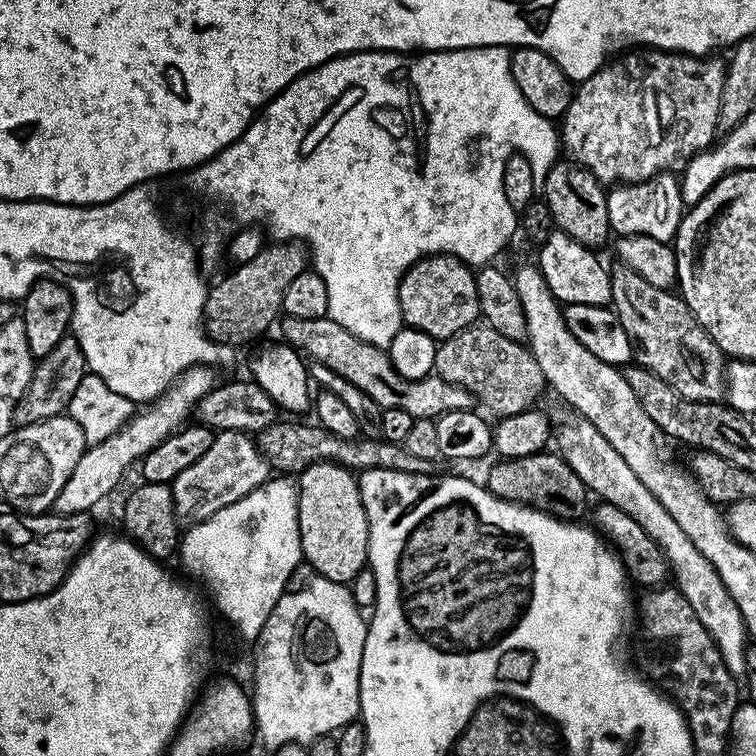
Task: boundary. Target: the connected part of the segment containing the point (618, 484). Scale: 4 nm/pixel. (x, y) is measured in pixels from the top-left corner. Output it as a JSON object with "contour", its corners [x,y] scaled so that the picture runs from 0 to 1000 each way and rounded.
{"contour":[[[757,554],[762,556],[751,556],[742,566],[739,562],[734,567],[733,587],[737,587],[734,591],[738,601],[754,616],[754,622],[759,622],[765,632],[770,632],[779,652],[788,655],[790,651],[798,665],[817,669],[817,675],[828,675],[828,680],[833,680],[833,685],[839,685],[839,690],[844,690],[844,696],[849,696],[849,701],[854,701],[854,706],[865,712],[865,717],[884,739],[893,776],[898,778],[907,796],[918,802],[918,812],[923,812],[923,823],[929,823],[939,844],[944,844],[955,865],[955,876],[960,876],[970,894],[983,896],[987,886],[987,865],[992,856],[989,831],[984,825],[981,807],[972,799],[966,780],[951,763],[950,754],[929,735],[923,722],[918,722],[918,717],[907,712],[902,696],[897,696],[897,690],[886,685],[881,669],[876,669],[876,664],[870,664],[870,659],[865,659],[865,653],[860,653],[860,648],[854,648],[854,643],[844,638],[844,627],[839,627],[839,622],[828,616],[823,601],[817,601],[817,595],[812,595],[812,590],[807,590],[807,585],[796,579],[796,574],[791,574],[791,569],[779,556]]]}

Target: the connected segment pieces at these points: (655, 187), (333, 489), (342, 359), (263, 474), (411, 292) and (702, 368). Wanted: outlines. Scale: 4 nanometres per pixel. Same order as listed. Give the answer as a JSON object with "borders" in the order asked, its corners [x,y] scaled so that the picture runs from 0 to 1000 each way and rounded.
{"borders":[[[[872,228],[858,238],[845,238],[841,243],[816,242],[804,254],[804,282],[807,303],[816,313],[858,312],[880,320],[893,319],[894,306],[907,279],[899,243],[888,228]]],[[[429,608],[410,616],[394,630],[394,701],[401,739],[419,762],[429,762],[444,771],[464,774],[487,743],[487,687],[476,657],[472,631],[450,614]]],[[[376,418],[374,454],[390,460],[398,472],[409,478],[431,484],[442,489],[442,495],[452,495],[458,505],[474,511],[479,521],[489,521],[495,532],[504,541],[530,540],[537,548],[552,553],[575,553],[586,545],[599,545],[612,540],[623,541],[627,534],[627,525],[611,511],[590,505],[579,496],[569,496],[557,503],[538,503],[521,489],[512,464],[489,452],[479,452],[458,431],[447,431],[437,419],[426,421],[389,421]]],[[[287,570],[278,585],[278,595],[272,595],[272,601],[267,601],[267,606],[257,611],[257,616],[241,622],[241,627],[235,627],[235,632],[226,639],[233,665],[233,685],[243,696],[266,693],[288,675],[331,653],[331,648],[347,643],[354,634],[354,607],[347,602],[329,573]]],[[[591,336],[562,339],[548,352],[538,354],[529,370],[526,394],[529,396],[528,417],[533,427],[541,434],[552,434],[569,442],[579,452],[626,433],[636,422],[630,360],[603,339]]],[[[816,348],[808,356],[810,401],[813,422],[833,447],[839,476],[845,485],[858,487],[876,505],[892,511],[899,524],[923,532],[952,532],[960,524],[960,472],[918,421],[907,399],[893,385],[866,381],[839,362],[828,351]]]]}

